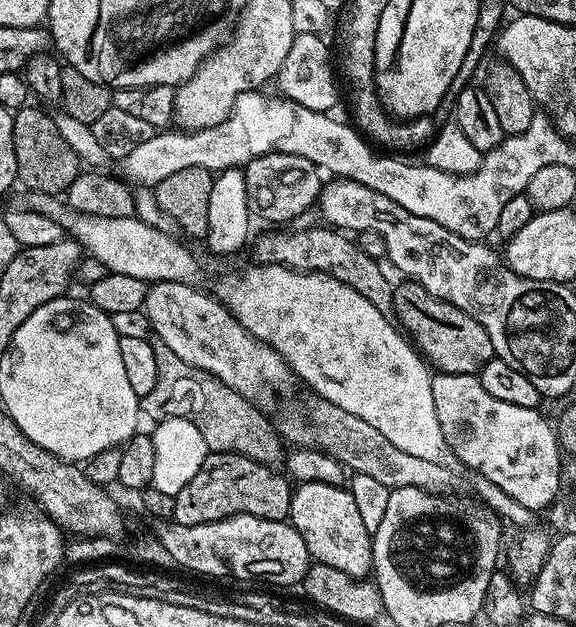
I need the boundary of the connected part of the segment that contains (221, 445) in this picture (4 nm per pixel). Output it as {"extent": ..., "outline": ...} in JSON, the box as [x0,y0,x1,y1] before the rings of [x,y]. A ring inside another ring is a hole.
{"extent":[140,338,284,466],"outline":[[[157,338],[150,340],[152,350],[156,350],[156,386],[146,396],[141,397],[140,408],[154,419],[154,422],[184,418],[204,434],[204,442],[210,452],[238,452],[261,464],[278,466],[283,463],[284,445],[276,424],[273,424],[259,405],[253,400],[236,394],[224,382],[196,366],[188,366],[164,342]]]}

